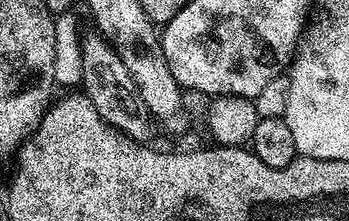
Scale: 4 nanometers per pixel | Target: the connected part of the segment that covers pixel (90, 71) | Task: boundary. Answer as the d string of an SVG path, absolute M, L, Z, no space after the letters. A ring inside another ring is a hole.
M100 39L98 43L87 46L84 56L84 76L82 78L82 92L94 103L98 115L111 128L137 143L149 140L152 133L153 118L148 115L146 103L142 103L142 95L138 95L138 87L134 79L130 79L130 71L126 71L126 63L107 41Z

